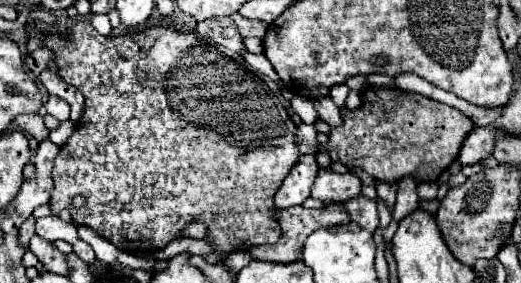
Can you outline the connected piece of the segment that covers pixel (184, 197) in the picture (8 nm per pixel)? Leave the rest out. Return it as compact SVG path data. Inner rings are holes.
M82 18L72 26L72 32L64 38L62 34L48 30L44 32L44 42L42 48L48 48L54 52L54 64L58 68L58 76L78 88L86 102L84 102L84 116L76 124L74 134L68 138L66 144L62 144L56 160L54 160L54 170L52 170L52 180L54 180L54 190L50 198L52 214L58 214L60 210L68 208L72 214L72 220L76 224L88 226L96 230L102 238L110 240L116 248L130 252L130 254L140 254L140 252L150 252L150 250L162 250L168 242L176 240L182 232L182 228L190 222L206 222L210 232L208 232L208 242L214 244L216 250L214 254L206 256L208 262L218 264L222 254L234 252L238 246L260 246L260 244L276 244L280 238L280 226L272 218L274 212L274 194L278 186L282 184L282 178L288 174L288 170L298 162L298 146L294 144L296 136L296 126L292 126L290 116L284 114L284 106L278 96L268 90L268 86L256 76L254 80L240 80L240 62L232 60L228 54L220 52L216 46L210 44L200 44L196 40L196 34L192 32L178 32L176 28L170 26L150 26L142 32L128 30L118 36L102 36L94 30L90 20ZM82 196L84 204L80 208L72 206L72 198Z

